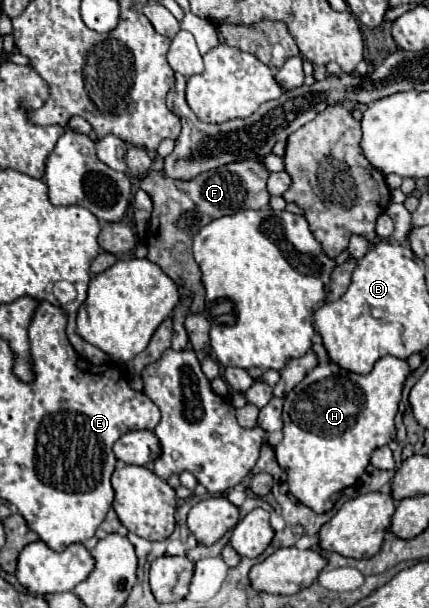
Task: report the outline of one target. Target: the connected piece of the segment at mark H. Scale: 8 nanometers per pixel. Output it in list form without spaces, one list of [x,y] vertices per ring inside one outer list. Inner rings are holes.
[[[393,355],[381,357],[367,375],[345,371],[337,363],[323,363],[285,397],[283,441],[275,447],[275,453],[281,469],[289,475],[289,491],[303,505],[315,513],[333,509],[339,493],[365,473],[373,449],[393,441],[393,419],[407,375],[407,361]]]

